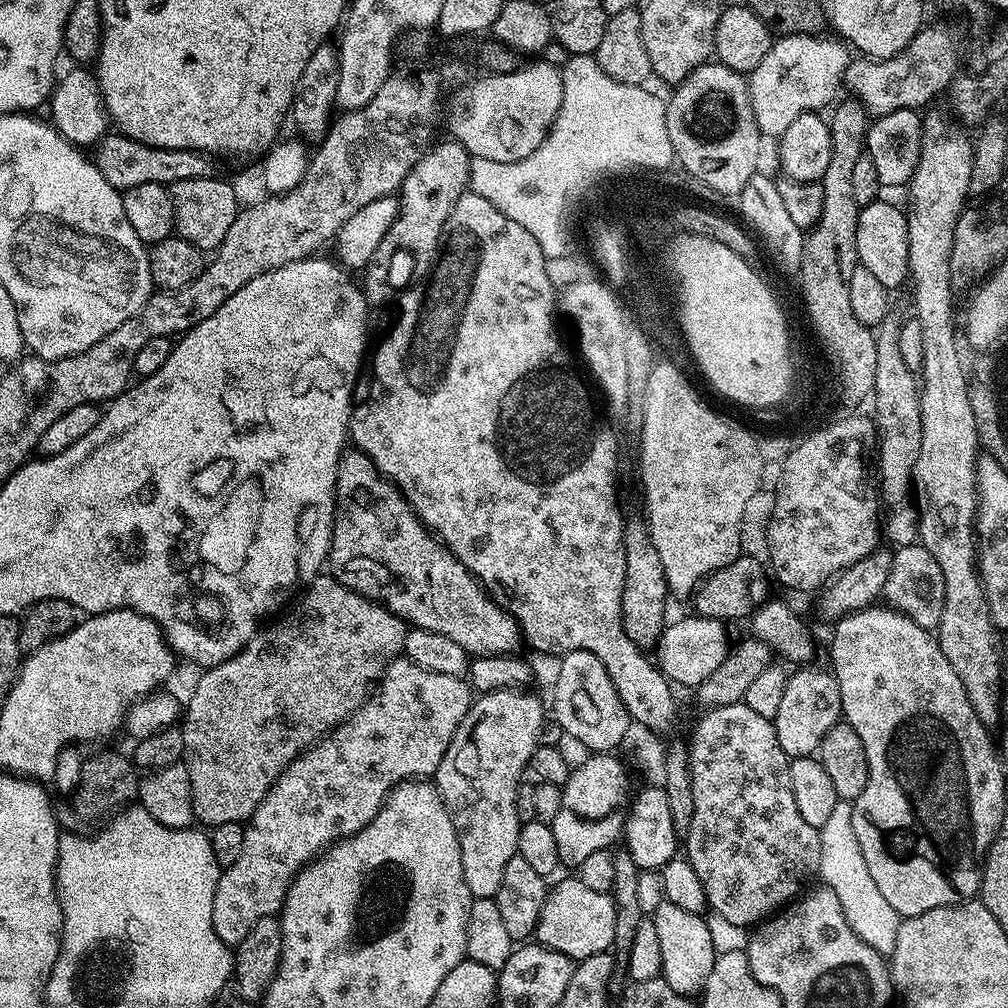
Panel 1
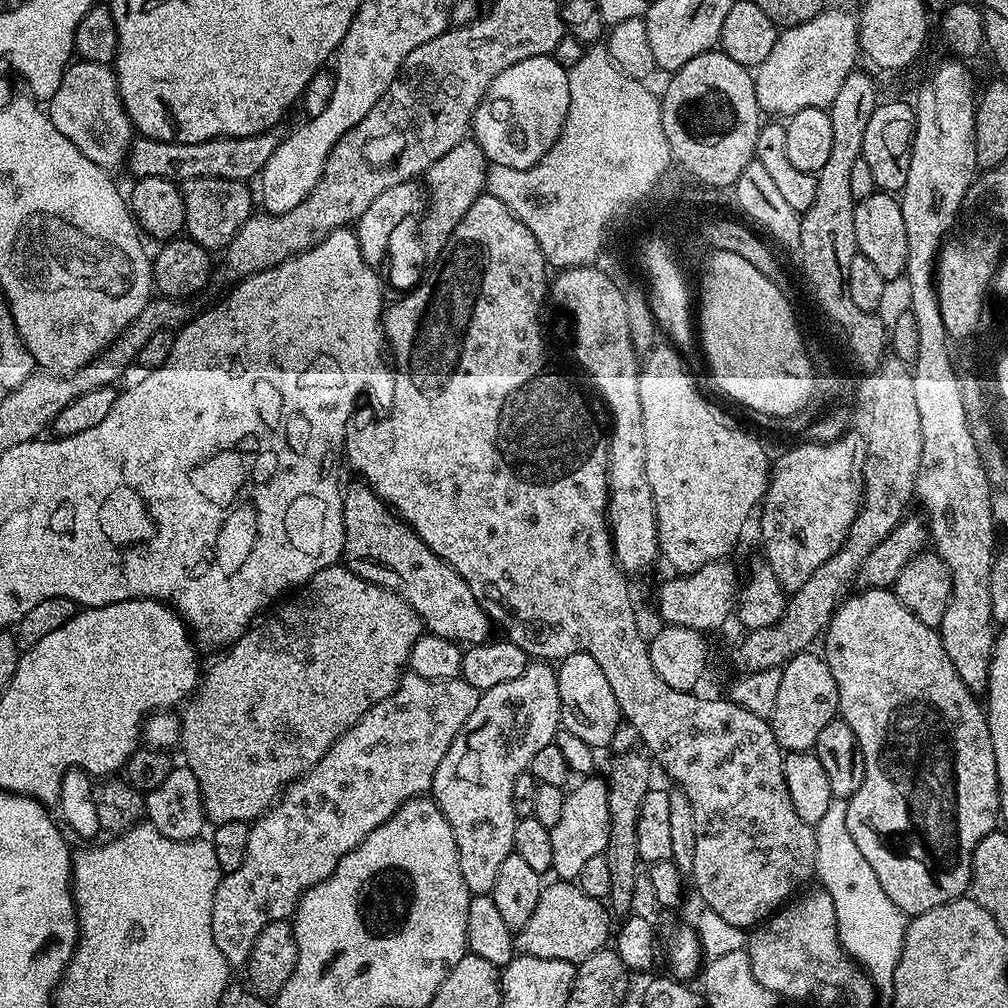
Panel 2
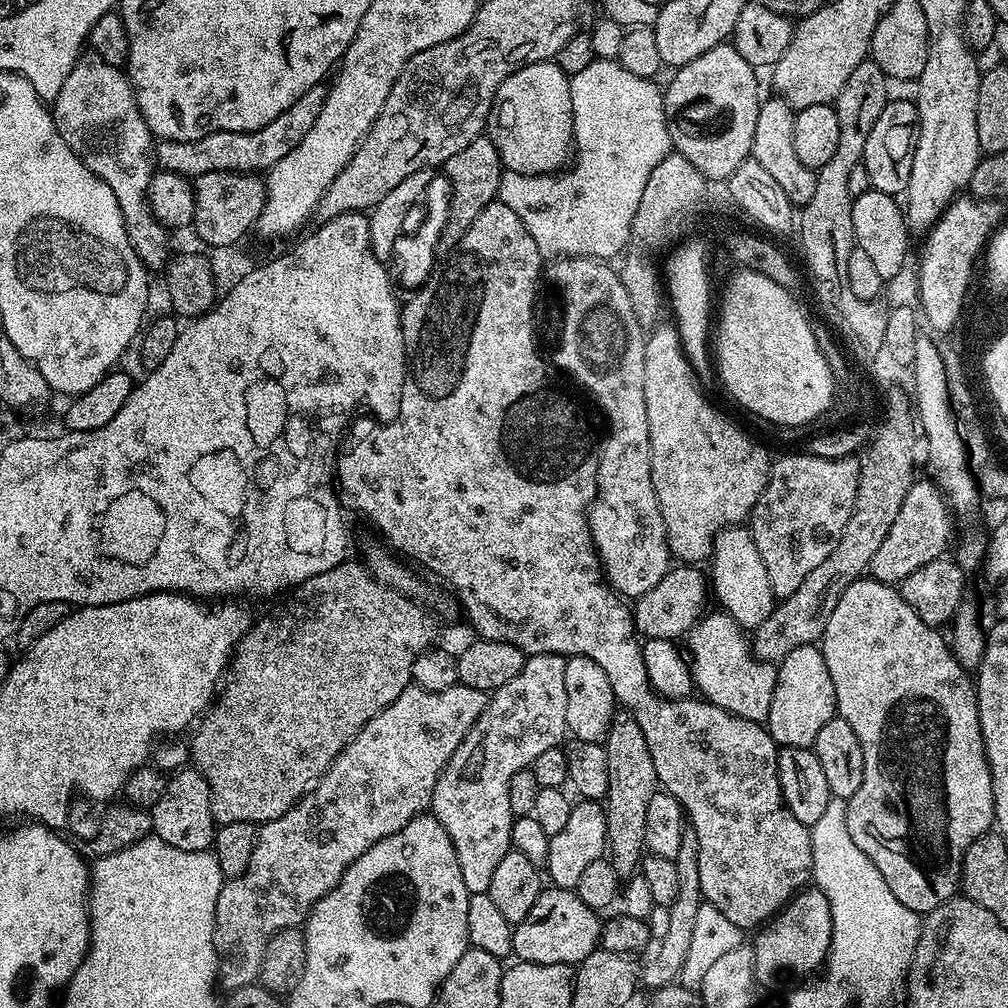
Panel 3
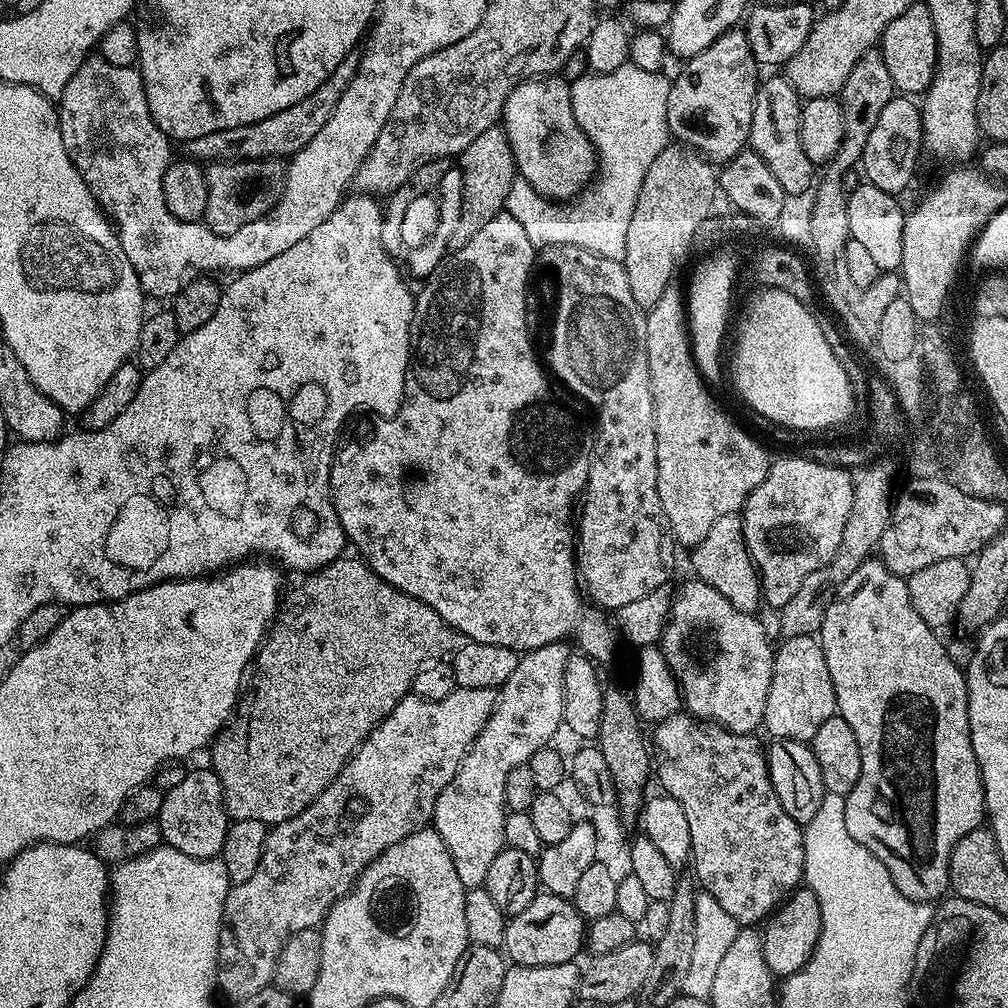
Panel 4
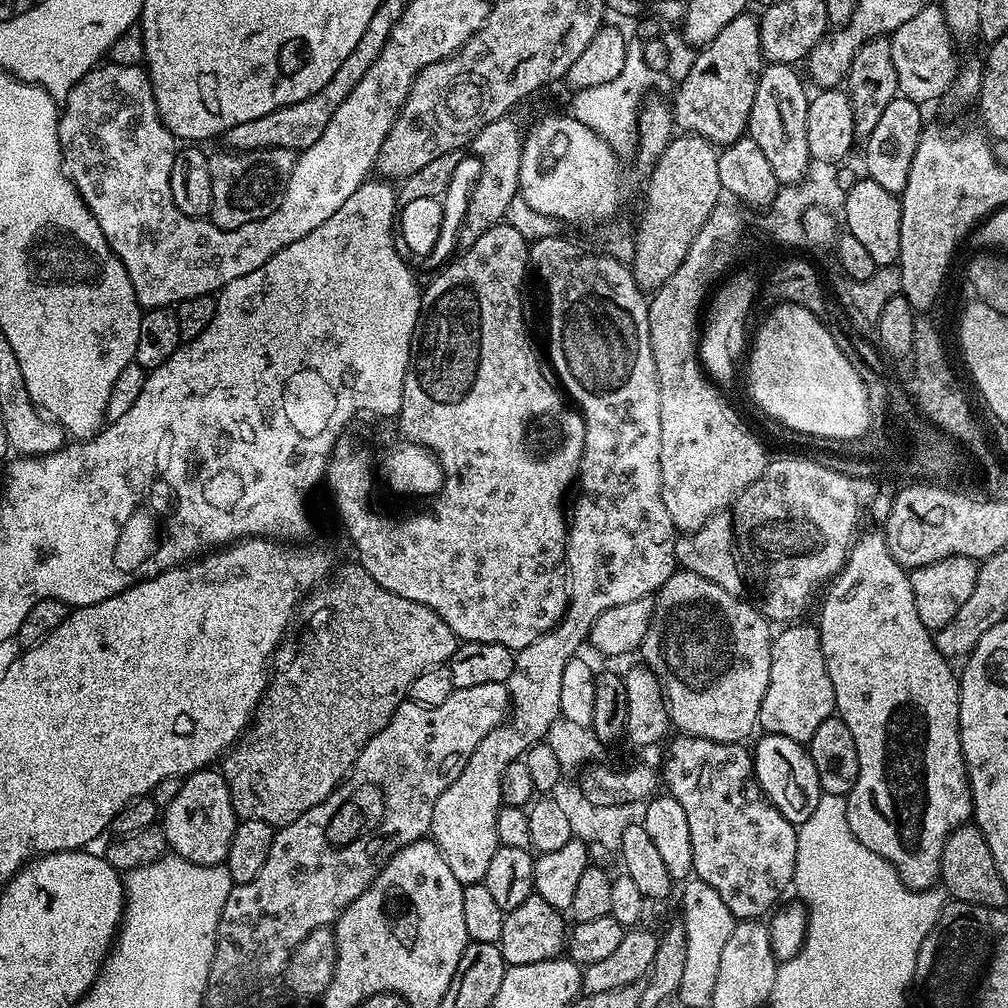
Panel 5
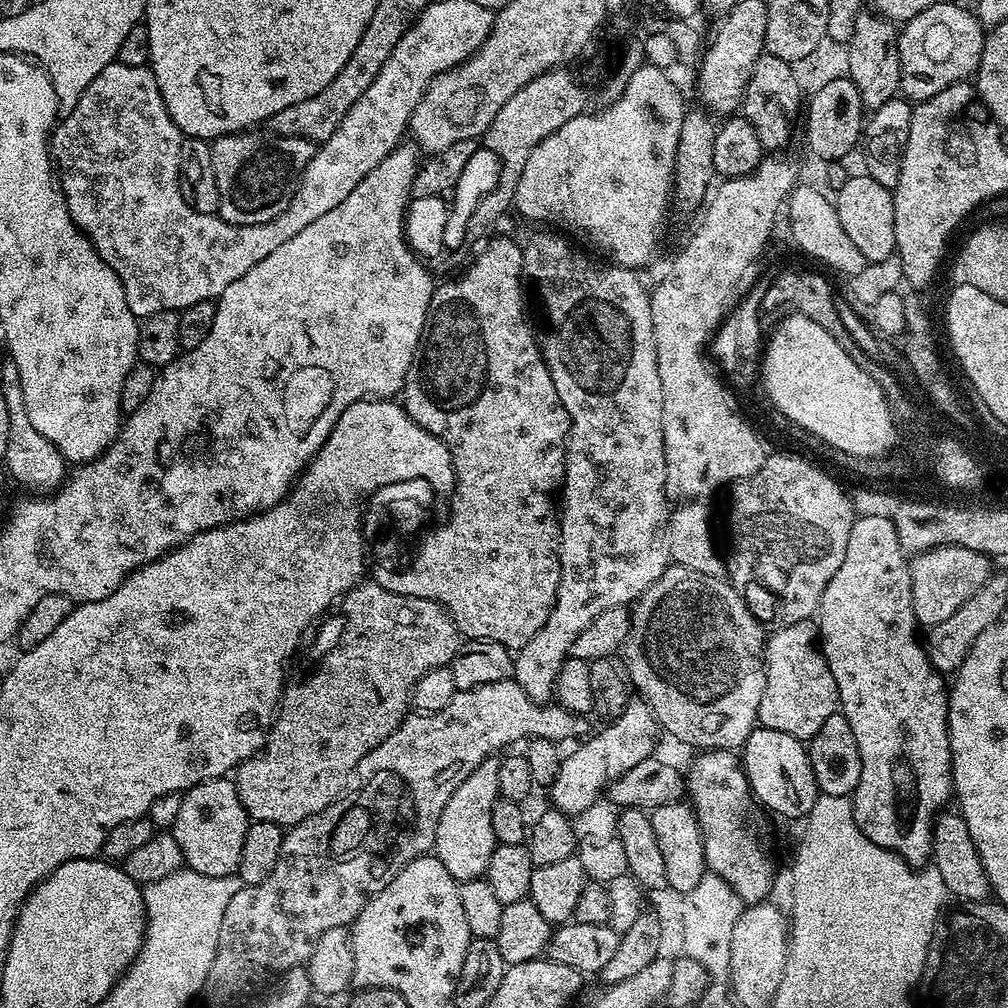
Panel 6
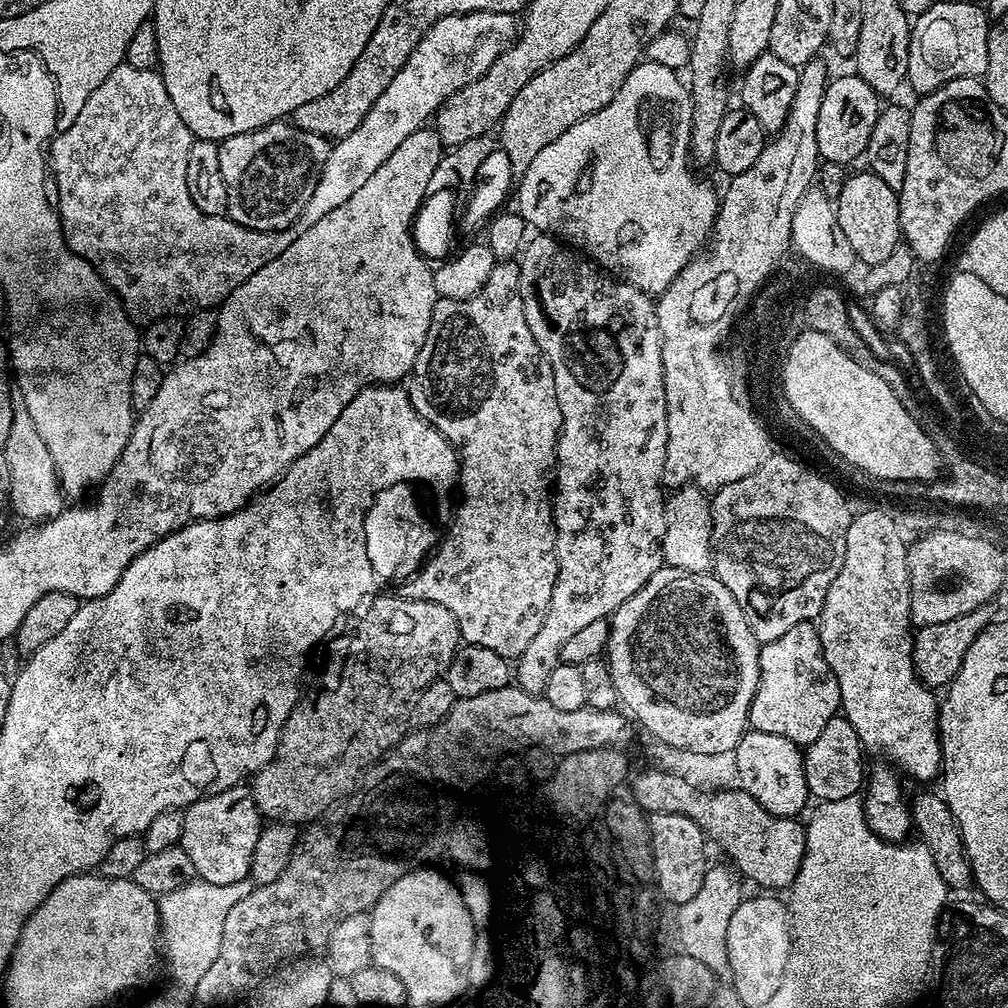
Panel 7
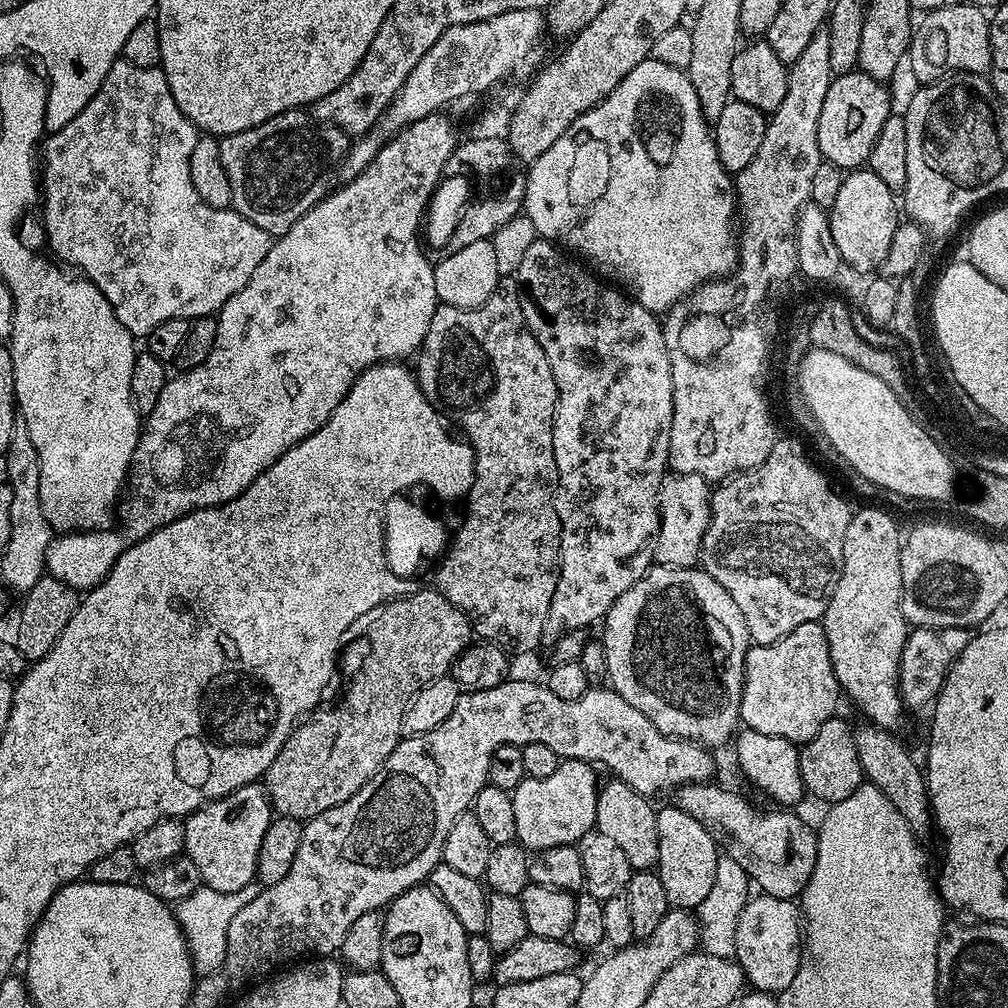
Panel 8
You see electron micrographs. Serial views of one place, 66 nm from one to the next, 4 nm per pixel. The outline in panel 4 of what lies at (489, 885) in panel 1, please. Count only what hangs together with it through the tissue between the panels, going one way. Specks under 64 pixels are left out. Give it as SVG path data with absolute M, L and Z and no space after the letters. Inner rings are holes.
M567 643L538 646L534 650L520 656L518 666L514 666L514 674L498 690L496 705L491 718L482 726L478 738L470 746L470 750L460 759L458 770L454 778L438 794L438 802L432 811L431 827L446 842L446 850L450 850L450 858L454 862L454 870L458 870L458 878L462 878L462 886L469 888L482 888L486 882L486 874L494 858L505 848L504 843L504 783L514 766L527 764L534 750L549 747L554 738L555 731L564 723L564 675L566 662L570 655Z

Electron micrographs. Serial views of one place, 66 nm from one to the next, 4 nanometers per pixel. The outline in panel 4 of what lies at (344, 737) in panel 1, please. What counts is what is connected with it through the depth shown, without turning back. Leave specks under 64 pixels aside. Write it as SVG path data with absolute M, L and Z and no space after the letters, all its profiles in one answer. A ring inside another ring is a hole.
M458 686L441 700L424 700L411 694L403 696L398 706L394 706L388 717L364 739L334 782L330 782L302 814L271 825L258 870L254 870L254 875L246 878L246 882L233 884L228 890L224 924L227 935L229 932L232 937L221 939L218 950L216 986L219 995L228 1000L259 997L273 983L284 943L302 930L316 928L324 915L355 886L367 864L394 846L394 842L402 842L402 838L431 821L438 794L446 790L450 778L454 778L458 770L460 759L491 718L497 695L494 688Z

